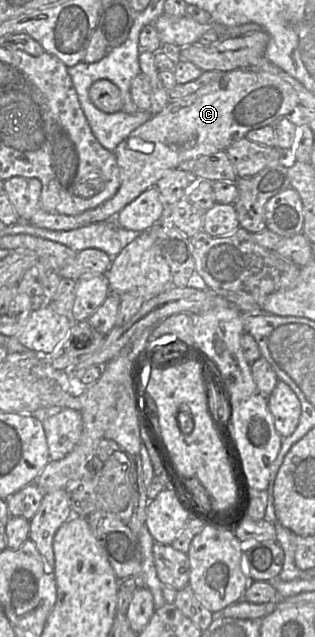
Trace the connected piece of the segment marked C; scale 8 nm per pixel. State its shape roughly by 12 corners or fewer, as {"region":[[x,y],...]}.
{"region":[[227,71],[133,130],[114,154],[116,194],[78,215],[39,210],[69,231],[114,220],[180,164],[225,151],[298,107],[279,74]]}

